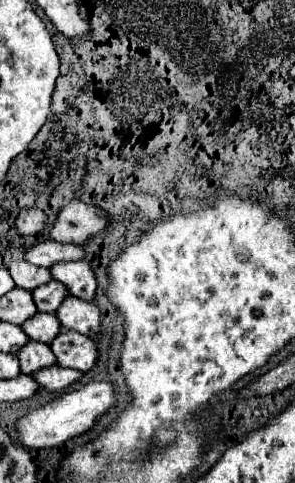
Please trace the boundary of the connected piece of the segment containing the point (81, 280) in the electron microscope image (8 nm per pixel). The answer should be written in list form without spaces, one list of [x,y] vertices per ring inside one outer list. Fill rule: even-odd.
[[[73,261],[73,263],[57,263],[51,267],[53,279],[67,285],[73,297],[83,301],[93,301],[97,291],[97,279],[87,261]]]

